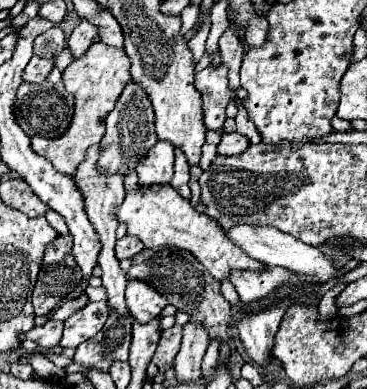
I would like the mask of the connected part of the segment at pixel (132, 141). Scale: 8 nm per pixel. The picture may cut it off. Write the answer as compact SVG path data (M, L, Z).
M128 82L116 102L116 108L106 118L106 134L102 138L102 152L96 166L104 168L110 174L126 176L130 170L136 168L136 164L148 154L148 150L154 144L156 134L154 134L154 112L150 110L150 100L136 82Z

